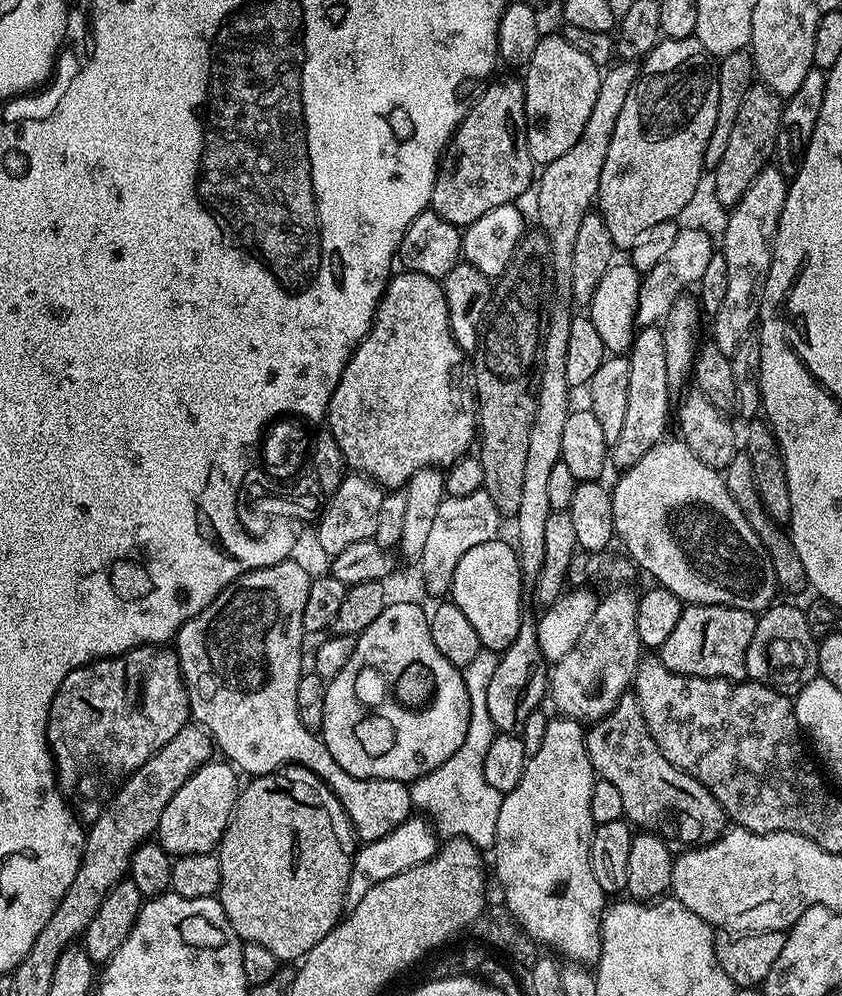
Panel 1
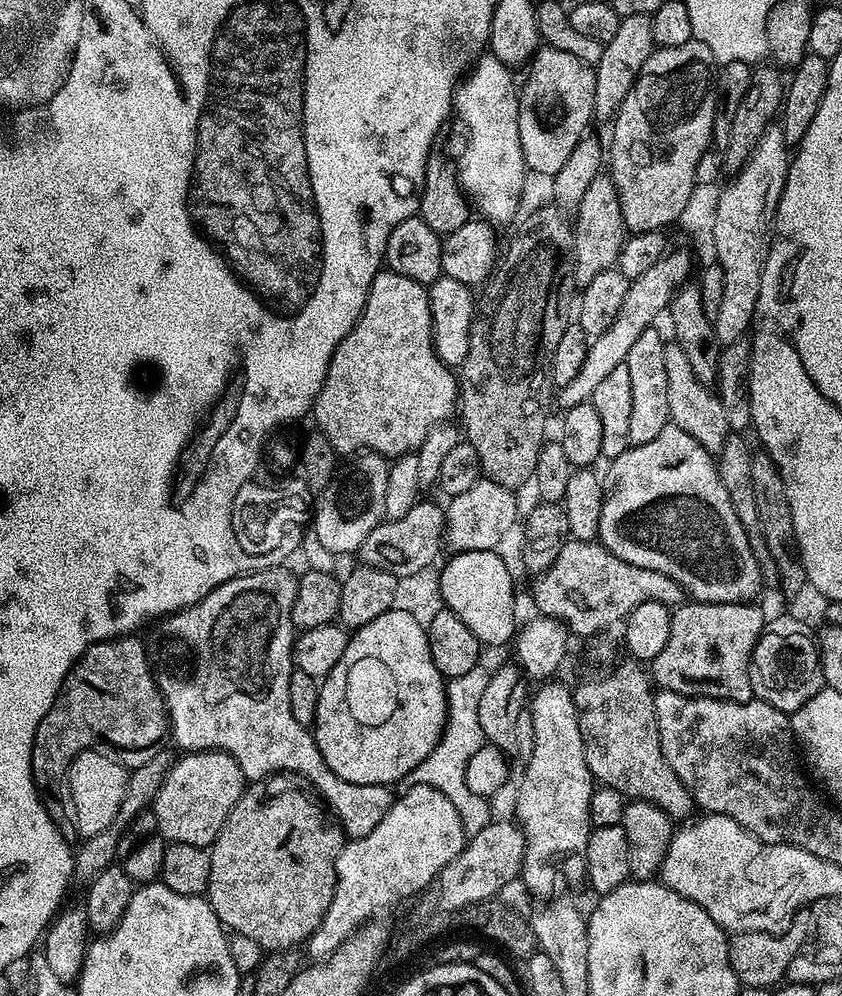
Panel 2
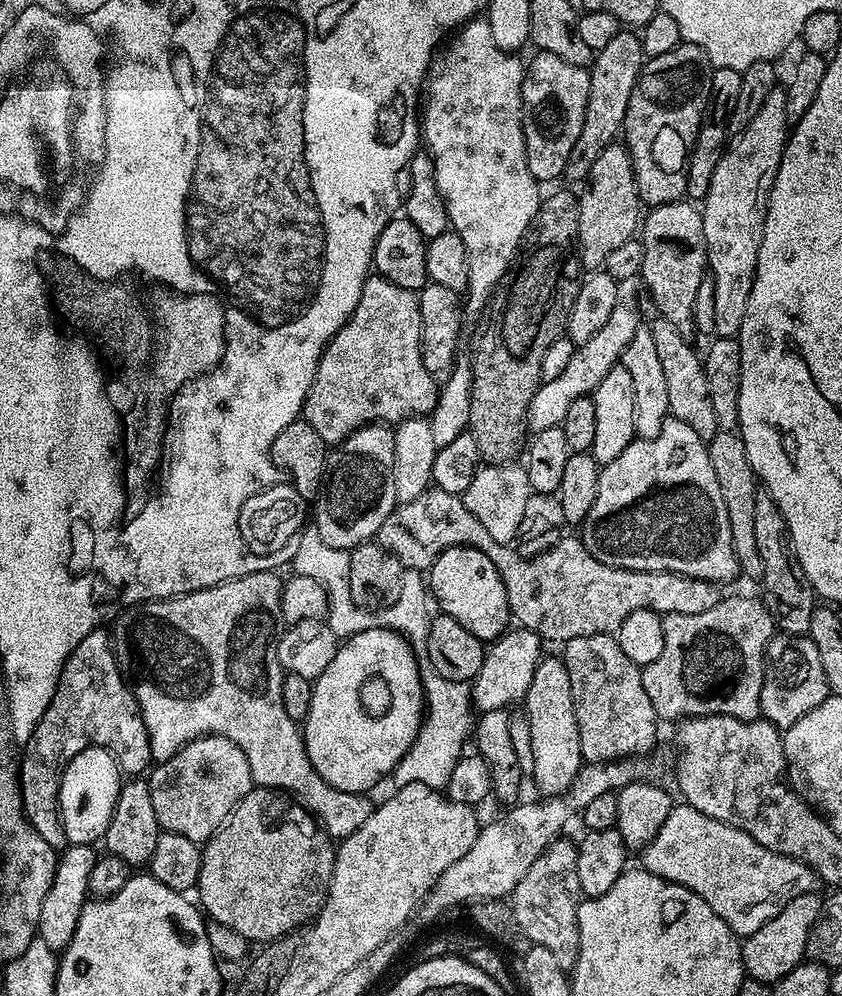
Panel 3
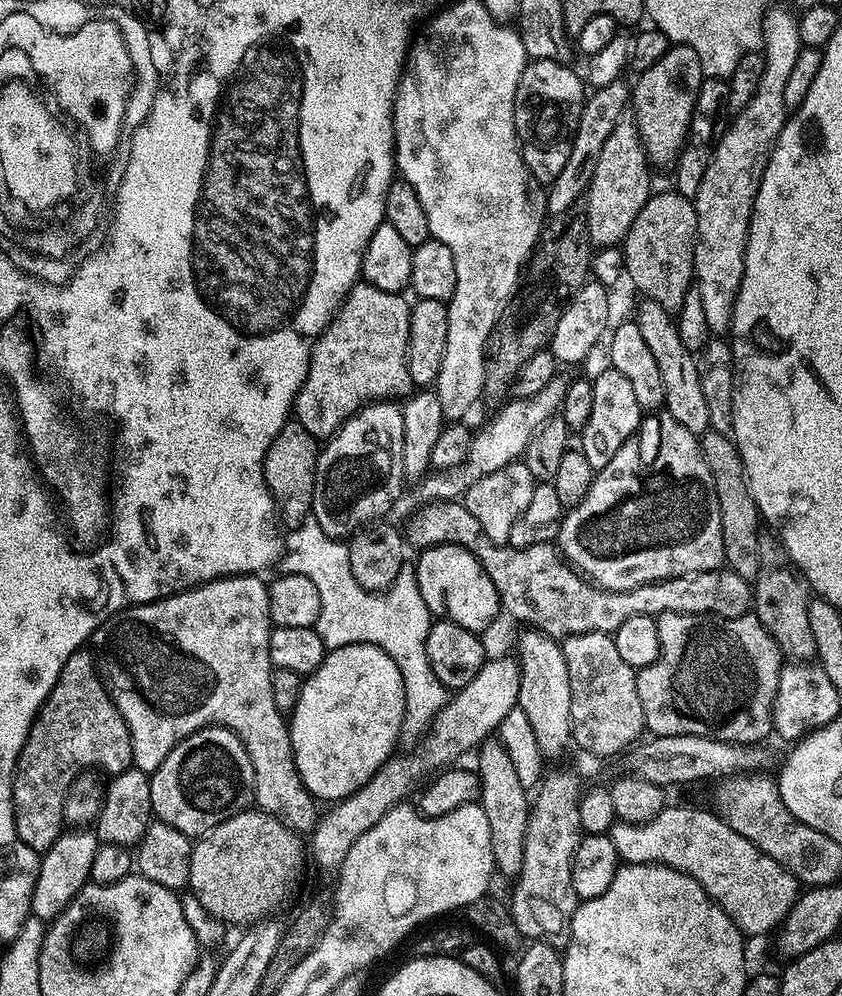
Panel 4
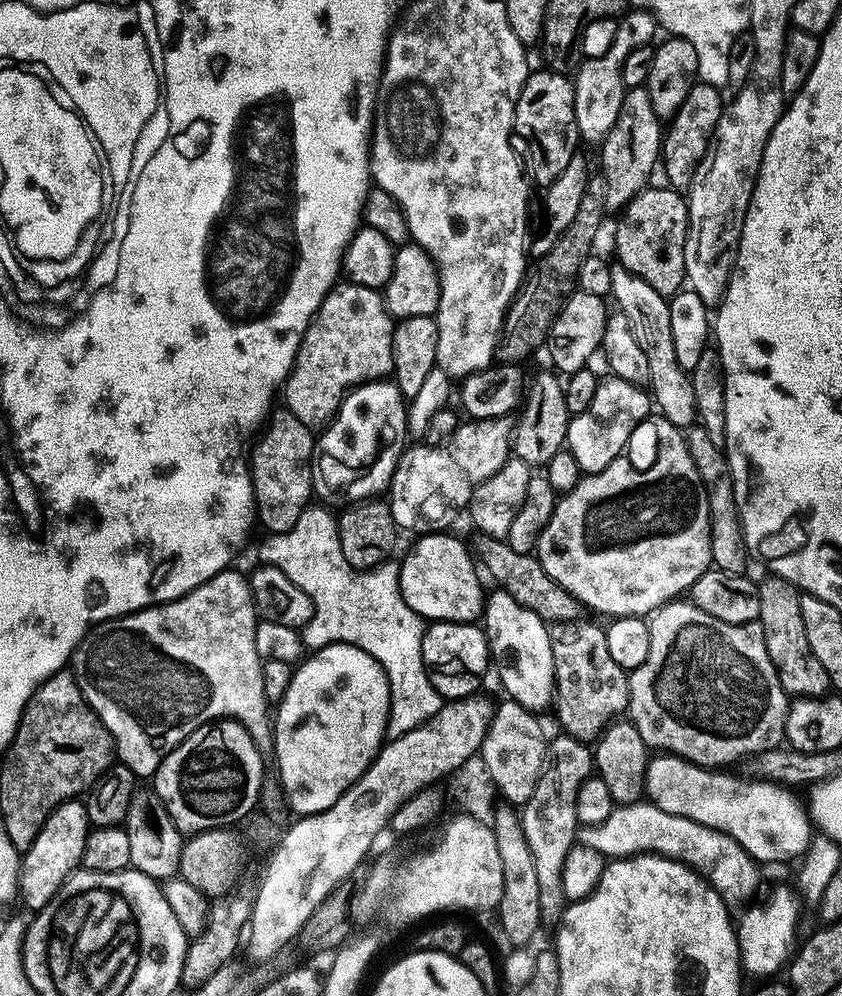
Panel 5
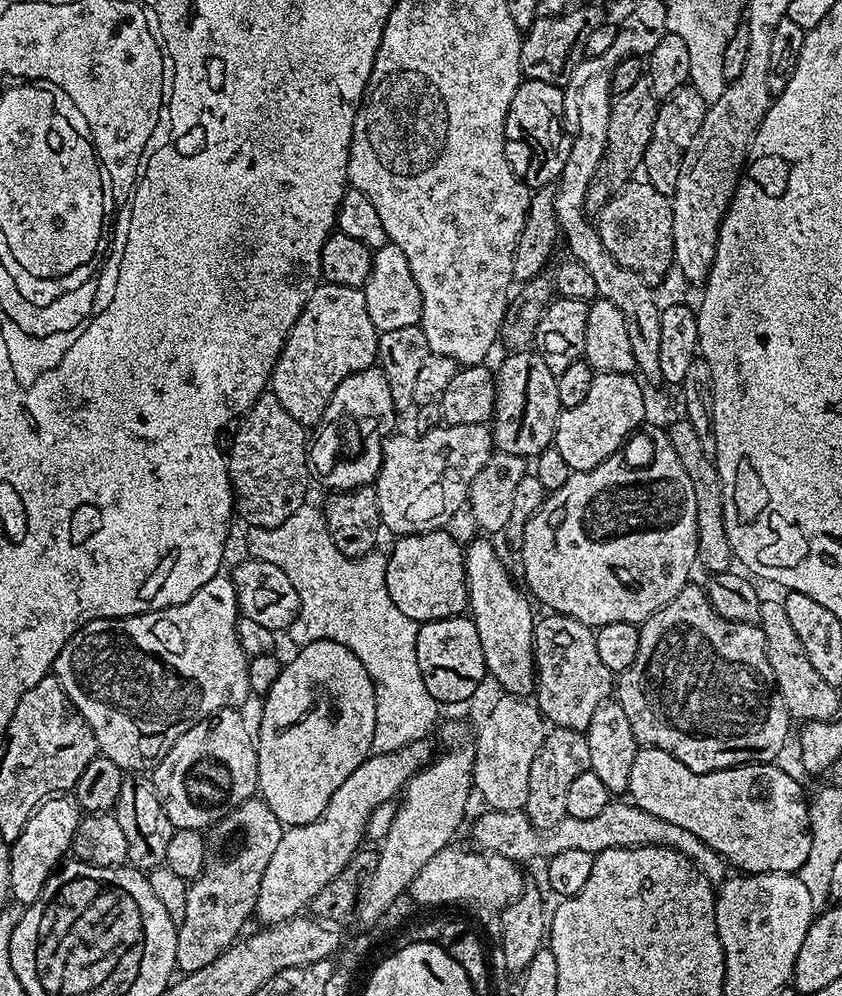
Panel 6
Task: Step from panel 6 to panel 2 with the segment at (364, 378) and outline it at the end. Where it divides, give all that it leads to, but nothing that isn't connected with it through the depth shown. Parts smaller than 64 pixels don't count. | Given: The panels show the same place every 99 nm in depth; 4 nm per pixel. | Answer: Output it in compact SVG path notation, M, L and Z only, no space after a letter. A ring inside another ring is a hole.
M361 451L341 463L332 481L318 493L317 500L320 501L314 504L314 535L326 550L333 554L359 553L370 530L384 520L388 465L389 461L377 452Z

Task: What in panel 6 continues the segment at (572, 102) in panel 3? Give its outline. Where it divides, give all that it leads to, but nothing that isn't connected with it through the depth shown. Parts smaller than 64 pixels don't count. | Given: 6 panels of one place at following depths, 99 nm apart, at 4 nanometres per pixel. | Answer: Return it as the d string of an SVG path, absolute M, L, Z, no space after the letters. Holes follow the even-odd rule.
M521 79L518 90L514 90L514 98L510 98L504 135L509 141L517 140L532 151L532 157L528 160L528 169L522 172L522 179L529 189L547 188L553 182L559 181L572 145L564 126L563 87L550 82Z

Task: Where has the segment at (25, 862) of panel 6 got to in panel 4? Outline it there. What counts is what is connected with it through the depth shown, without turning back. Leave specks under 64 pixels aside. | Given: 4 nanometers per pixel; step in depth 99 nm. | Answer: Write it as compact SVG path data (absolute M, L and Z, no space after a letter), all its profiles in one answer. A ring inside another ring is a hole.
M64 830L54 846L50 846L40 856L38 878L32 891L31 915L39 920L51 922L70 906L70 902L92 879L90 865L94 862L94 854L99 850L101 842L92 830ZM72 831L72 832L68 832ZM88 831L88 832L86 832Z

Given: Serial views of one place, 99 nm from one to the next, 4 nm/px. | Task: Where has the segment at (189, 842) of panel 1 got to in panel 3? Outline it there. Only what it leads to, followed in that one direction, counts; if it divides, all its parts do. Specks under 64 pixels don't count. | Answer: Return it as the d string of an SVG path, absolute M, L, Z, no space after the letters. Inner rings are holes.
M200 736L191 740L169 760L159 761L151 769L147 782L161 829L197 842L211 840L238 802L242 802L254 787L246 754L242 754L230 738L221 736Z

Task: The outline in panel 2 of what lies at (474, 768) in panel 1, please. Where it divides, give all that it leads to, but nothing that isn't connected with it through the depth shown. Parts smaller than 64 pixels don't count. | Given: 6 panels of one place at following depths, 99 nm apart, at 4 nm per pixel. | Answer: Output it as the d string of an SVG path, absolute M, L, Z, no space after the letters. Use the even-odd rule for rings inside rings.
M477 666L470 670L470 674L462 674L458 678L448 680L448 721L444 727L442 738L438 746L434 746L432 753L421 762L410 774L406 774L402 781L404 788L412 788L416 784L434 786L434 790L442 790L450 802L454 802L454 810L462 818L465 833L473 834L482 830L490 821L488 815L489 801L485 797L474 794L470 786L466 786L466 766L470 766L470 758L478 754L478 750L485 744L482 725L478 722L478 705L482 694L486 690L489 669Z

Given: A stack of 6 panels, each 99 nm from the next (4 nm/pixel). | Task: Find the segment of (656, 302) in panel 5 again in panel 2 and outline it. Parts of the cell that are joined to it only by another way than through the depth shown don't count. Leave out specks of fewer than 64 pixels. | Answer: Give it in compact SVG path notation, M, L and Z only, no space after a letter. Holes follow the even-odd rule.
M674 342L665 343L663 356L666 365L666 402L670 405L669 421L678 426L678 430L686 430L698 446L707 452L718 454L727 442L730 429L726 422L726 410L722 410L719 395L709 385L698 382L694 378L694 370L690 370L690 361L682 346Z

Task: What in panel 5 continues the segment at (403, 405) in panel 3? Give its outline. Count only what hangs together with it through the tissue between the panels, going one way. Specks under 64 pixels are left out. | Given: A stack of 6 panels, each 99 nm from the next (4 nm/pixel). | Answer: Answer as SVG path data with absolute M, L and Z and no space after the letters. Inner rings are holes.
M337 283L313 316L288 379L284 381L282 400L307 428L320 430L340 409L346 393L372 380L392 376L394 366L394 317L384 305L383 295L361 284Z

